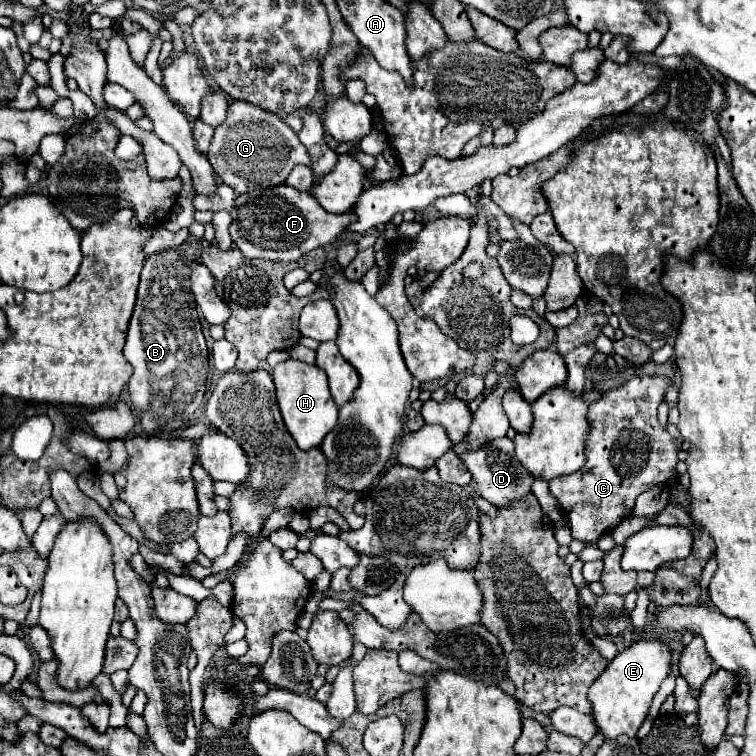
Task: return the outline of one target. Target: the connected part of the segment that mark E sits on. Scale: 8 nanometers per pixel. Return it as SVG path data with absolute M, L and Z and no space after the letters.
M659 640L633 642L627 650L617 654L613 662L609 662L605 672L589 688L591 716L595 720L597 732L601 732L605 740L615 740L621 734L633 738L637 734L637 730L647 718L647 710L655 692L659 690L661 682L669 676L669 664L669 646Z

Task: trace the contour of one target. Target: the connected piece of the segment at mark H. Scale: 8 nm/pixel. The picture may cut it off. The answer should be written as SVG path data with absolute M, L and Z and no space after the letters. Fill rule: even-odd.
M289 358L285 362L279 362L273 368L273 384L277 390L277 402L279 402L285 426L295 438L297 446L301 450L319 446L325 434L335 430L337 426L337 406L333 404L333 398L329 394L325 372L321 372L321 368L311 366L307 362Z

